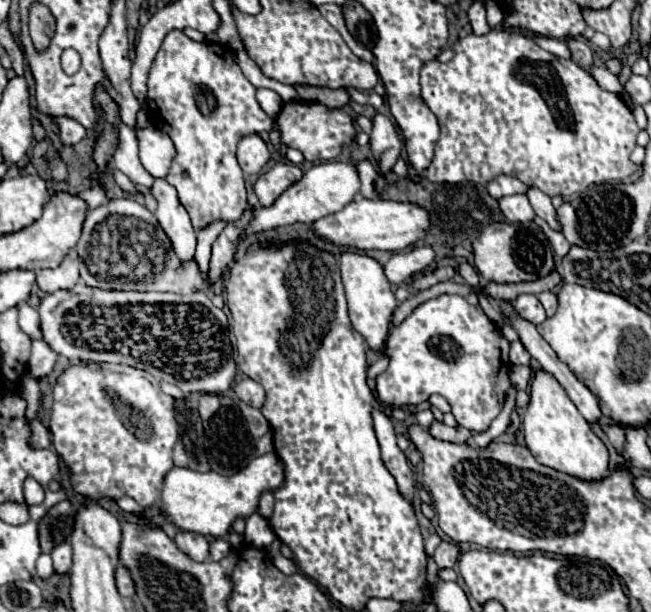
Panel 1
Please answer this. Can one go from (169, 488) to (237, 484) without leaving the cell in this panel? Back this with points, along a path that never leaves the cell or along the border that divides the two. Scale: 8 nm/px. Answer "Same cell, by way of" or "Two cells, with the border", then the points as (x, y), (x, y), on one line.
Same cell, by way of (174, 484)

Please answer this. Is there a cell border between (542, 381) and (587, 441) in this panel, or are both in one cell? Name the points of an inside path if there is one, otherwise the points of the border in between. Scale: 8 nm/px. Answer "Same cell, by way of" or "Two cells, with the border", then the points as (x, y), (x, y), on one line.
Same cell, by way of (570, 424)

